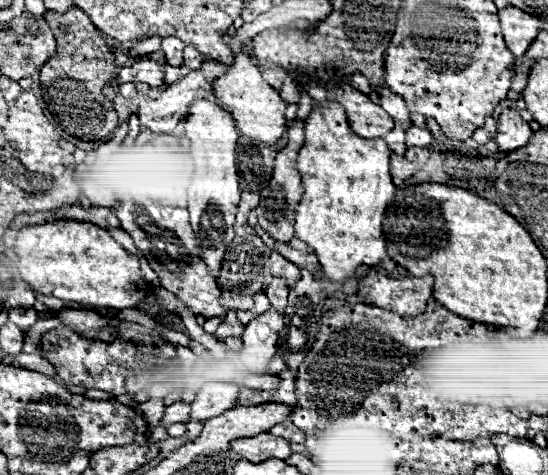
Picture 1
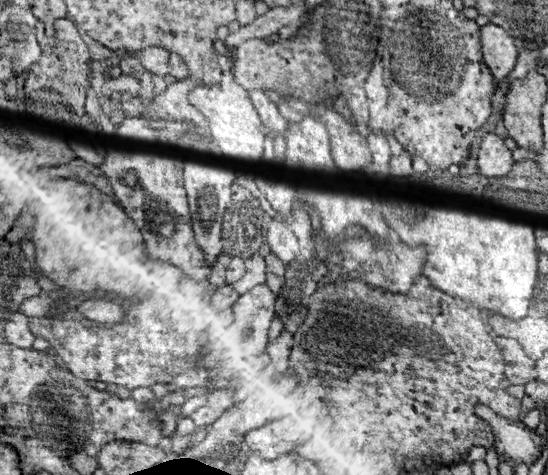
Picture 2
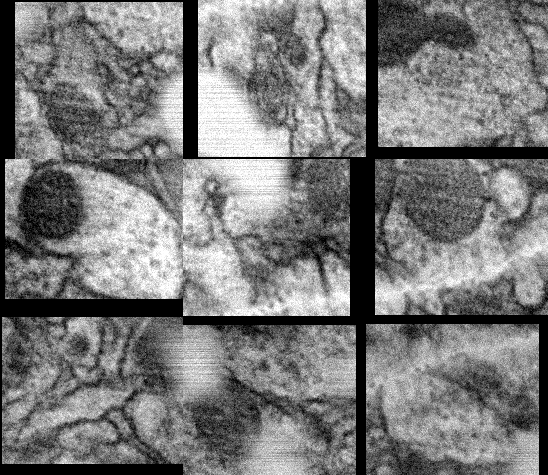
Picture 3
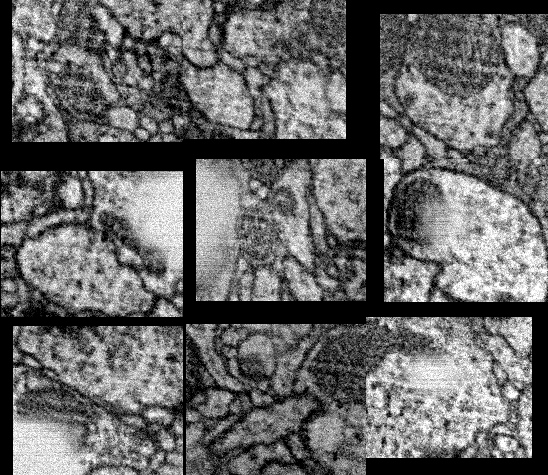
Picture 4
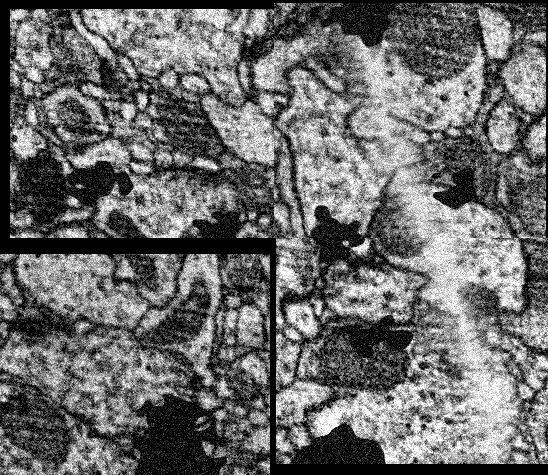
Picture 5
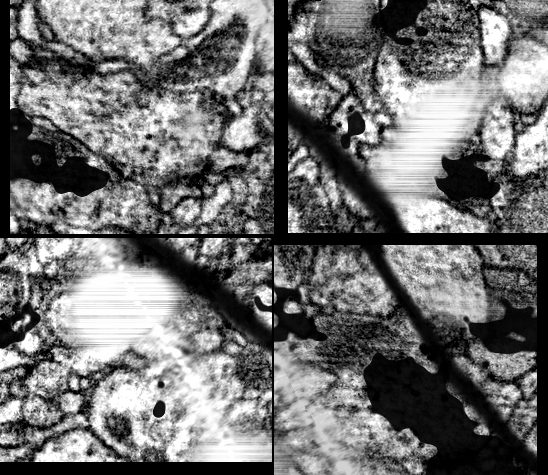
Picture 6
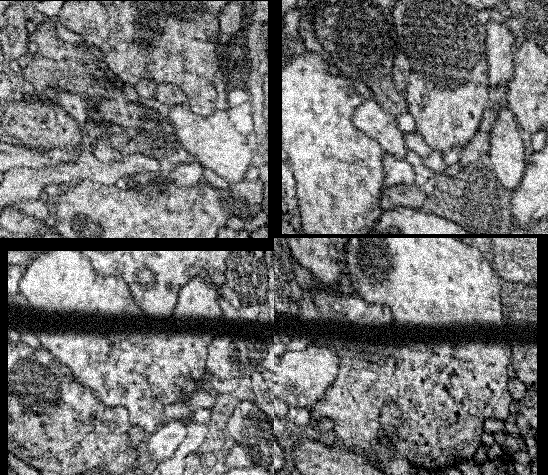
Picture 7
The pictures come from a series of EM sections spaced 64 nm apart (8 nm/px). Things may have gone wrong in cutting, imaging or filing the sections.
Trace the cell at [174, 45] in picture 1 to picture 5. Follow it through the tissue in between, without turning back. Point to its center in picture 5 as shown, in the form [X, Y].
[169, 79]

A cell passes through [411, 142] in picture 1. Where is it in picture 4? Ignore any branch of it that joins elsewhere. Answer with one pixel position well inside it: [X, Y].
[437, 150]

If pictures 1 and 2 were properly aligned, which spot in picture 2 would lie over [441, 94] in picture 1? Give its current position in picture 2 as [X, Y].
[423, 120]

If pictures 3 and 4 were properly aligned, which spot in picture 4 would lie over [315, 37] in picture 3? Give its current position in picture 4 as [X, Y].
[304, 184]

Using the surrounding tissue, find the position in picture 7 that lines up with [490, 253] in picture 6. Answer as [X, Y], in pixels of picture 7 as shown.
[509, 275]

